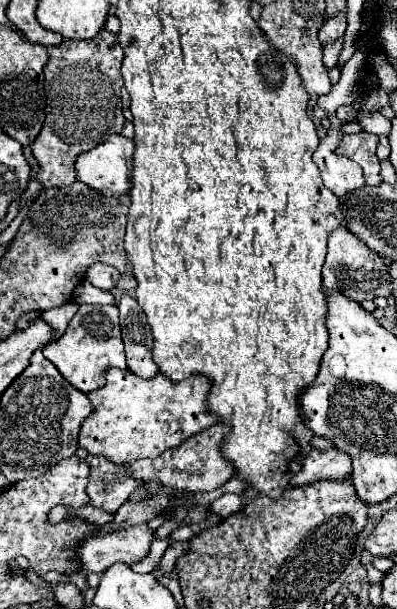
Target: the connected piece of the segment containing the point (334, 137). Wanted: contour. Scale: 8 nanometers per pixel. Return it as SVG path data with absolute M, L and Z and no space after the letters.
M331 121L331 127L327 129L325 139L319 141L319 147L313 155L313 161L317 163L317 167L321 171L321 179L323 179L325 187L331 189L339 199L345 193L365 185L361 167L355 161L351 161L343 155L337 155L337 151L335 151L343 139L341 127L343 127L341 121Z

